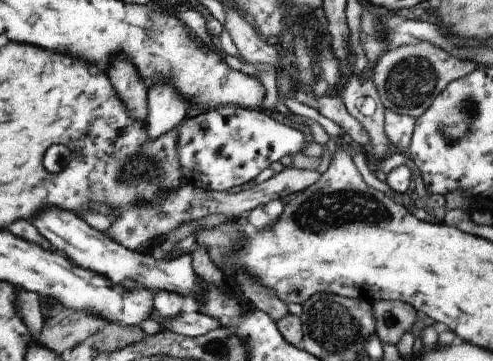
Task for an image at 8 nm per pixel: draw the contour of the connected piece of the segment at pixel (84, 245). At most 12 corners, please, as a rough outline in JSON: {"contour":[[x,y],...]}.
{"contour":[[55,206],[31,220],[78,267],[191,296],[191,253],[137,253]]}

